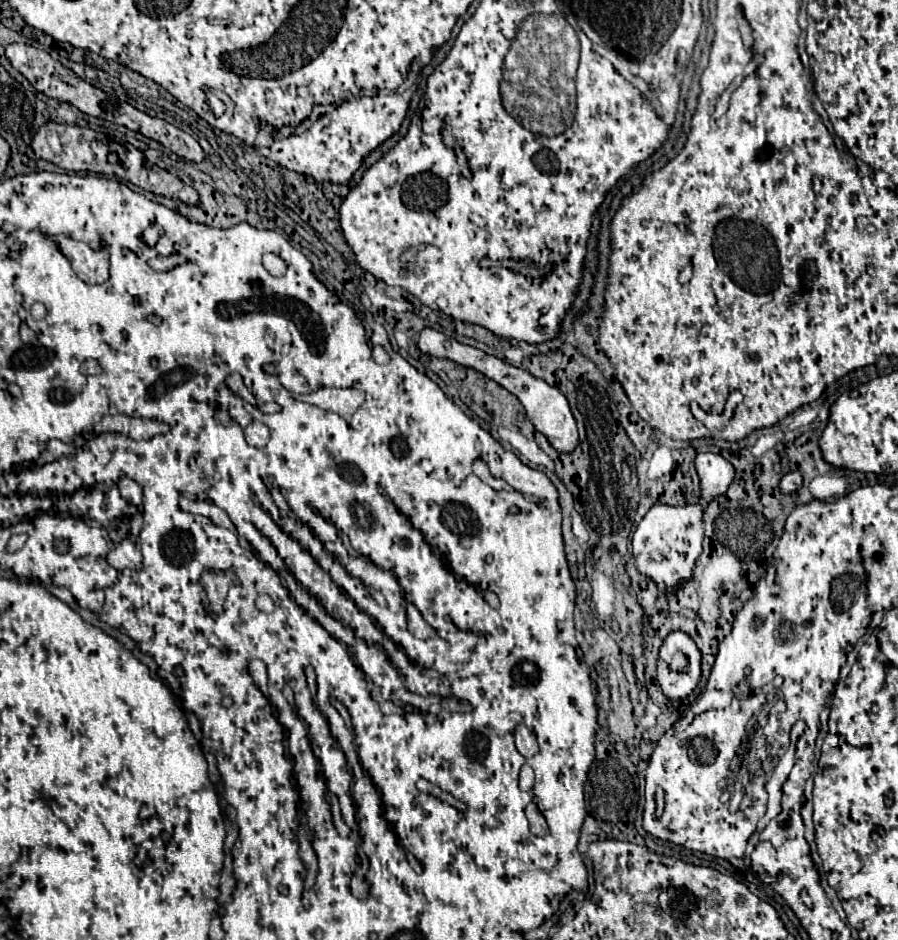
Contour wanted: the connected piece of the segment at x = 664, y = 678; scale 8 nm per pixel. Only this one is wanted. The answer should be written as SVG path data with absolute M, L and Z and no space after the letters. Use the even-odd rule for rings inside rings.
M685 631L665 637L657 659L657 681L663 693L675 701L687 697L701 679L701 653Z

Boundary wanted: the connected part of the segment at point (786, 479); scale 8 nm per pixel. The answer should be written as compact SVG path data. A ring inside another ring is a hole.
M789 471L789 473L783 475L779 487L781 487L781 493L793 493L793 491L797 491L801 487L801 483L803 483L801 473L799 471Z

